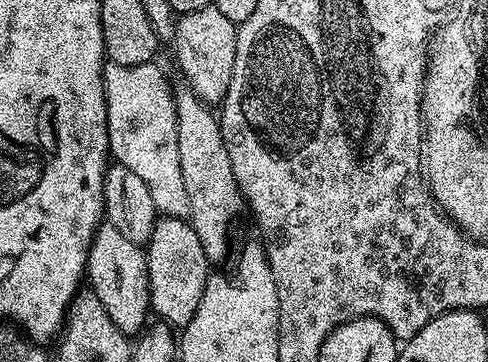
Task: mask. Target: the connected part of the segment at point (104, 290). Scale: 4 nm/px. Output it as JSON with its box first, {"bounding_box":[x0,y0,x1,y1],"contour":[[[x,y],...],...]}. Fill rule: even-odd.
{"bounding_box":[85,220,151,335],"contour":[[[104,220],[97,228],[87,257],[85,278],[89,289],[101,300],[101,304],[105,304],[105,312],[109,312],[109,318],[113,320],[113,324],[117,324],[117,328],[121,328],[123,334],[138,335],[148,325],[151,289],[144,247],[128,240],[118,228],[113,228],[111,222]]]}

